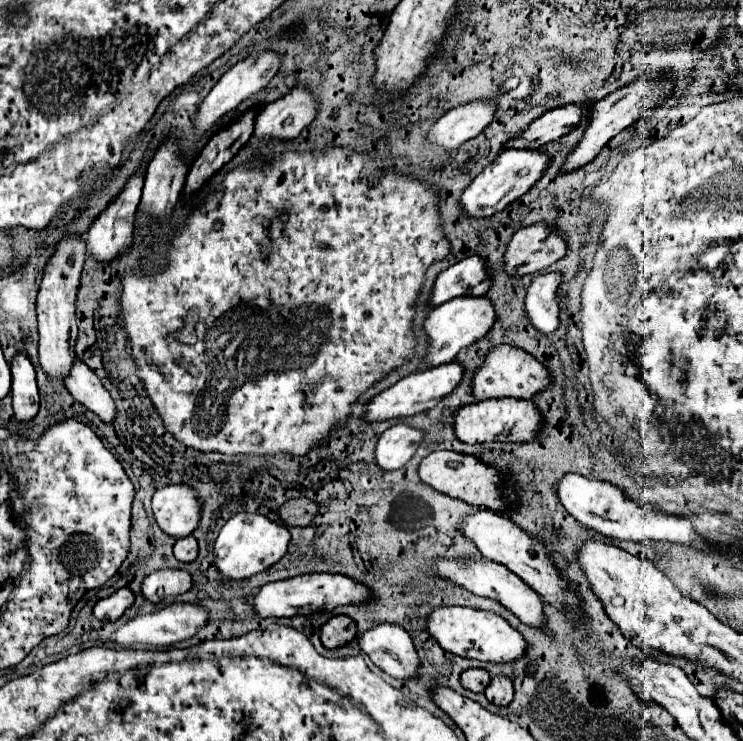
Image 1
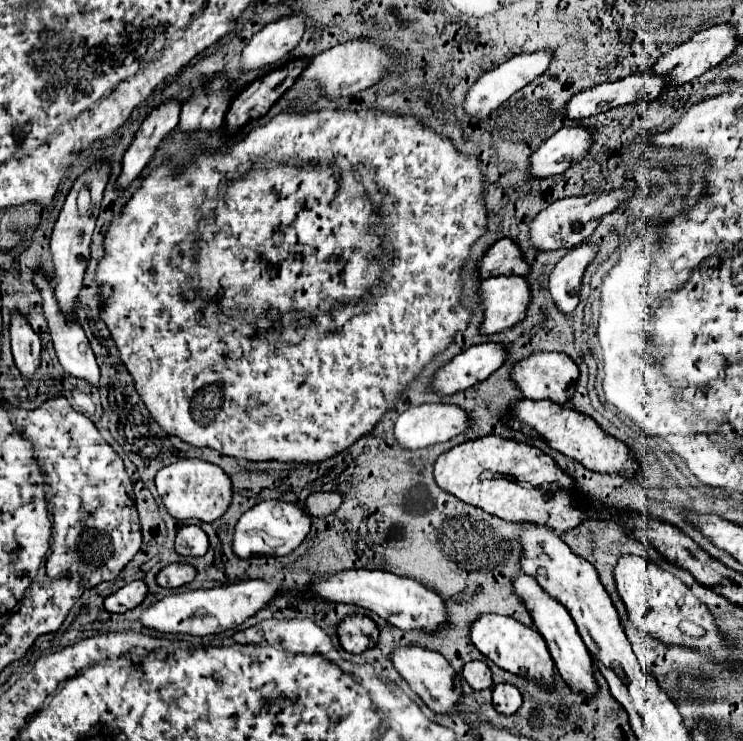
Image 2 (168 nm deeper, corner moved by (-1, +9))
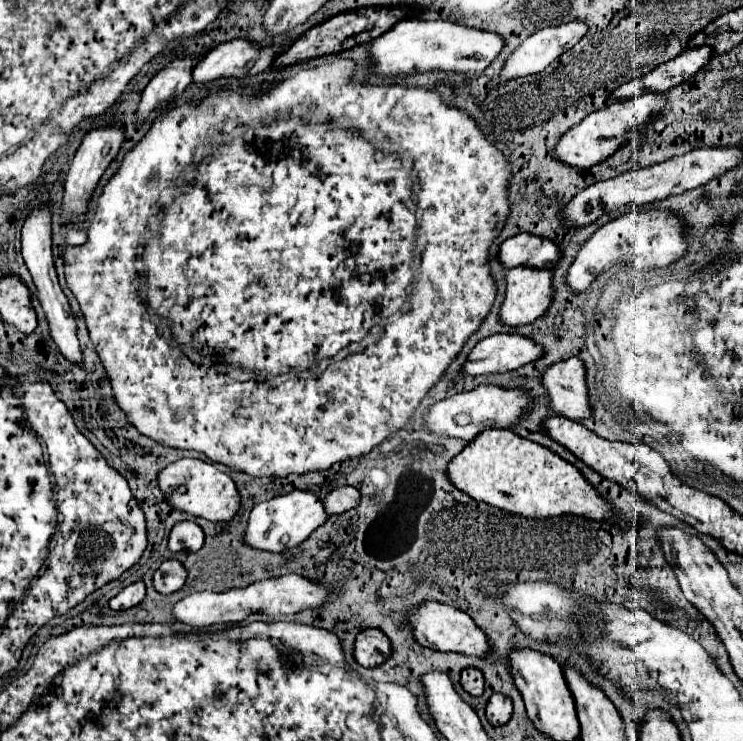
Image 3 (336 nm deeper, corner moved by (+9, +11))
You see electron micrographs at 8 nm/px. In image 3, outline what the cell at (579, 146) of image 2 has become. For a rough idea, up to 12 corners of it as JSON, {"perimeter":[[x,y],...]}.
{"perimeter":[[644,95],[590,113],[560,135],[554,159],[590,169],[662,111]]}

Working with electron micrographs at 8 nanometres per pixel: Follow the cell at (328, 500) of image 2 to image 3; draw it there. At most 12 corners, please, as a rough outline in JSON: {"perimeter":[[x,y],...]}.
{"perimeter":[[338,487],[322,499],[328,515],[356,507],[360,493]]}

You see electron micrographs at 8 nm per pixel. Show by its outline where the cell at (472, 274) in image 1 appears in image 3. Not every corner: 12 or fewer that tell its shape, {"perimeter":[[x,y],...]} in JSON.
{"perimeter":[[528,233],[508,237],[498,249],[502,267],[552,269],[556,243]]}

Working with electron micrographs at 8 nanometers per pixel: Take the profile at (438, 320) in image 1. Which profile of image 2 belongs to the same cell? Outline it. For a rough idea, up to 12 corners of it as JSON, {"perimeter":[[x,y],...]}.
{"perimeter":[[490,277],[480,287],[482,333],[522,323],[530,305],[524,277]]}

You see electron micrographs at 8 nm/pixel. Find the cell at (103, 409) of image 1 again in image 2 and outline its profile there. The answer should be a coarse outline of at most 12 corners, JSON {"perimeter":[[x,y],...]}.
{"perimeter":[[36,269],[44,315],[60,365],[74,377],[100,381],[84,329],[66,323],[54,285]]}

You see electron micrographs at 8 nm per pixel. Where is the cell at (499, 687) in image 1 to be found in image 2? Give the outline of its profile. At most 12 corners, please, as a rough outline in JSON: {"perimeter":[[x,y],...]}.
{"perimeter":[[514,685],[494,687],[494,709],[514,715],[522,695]]}

